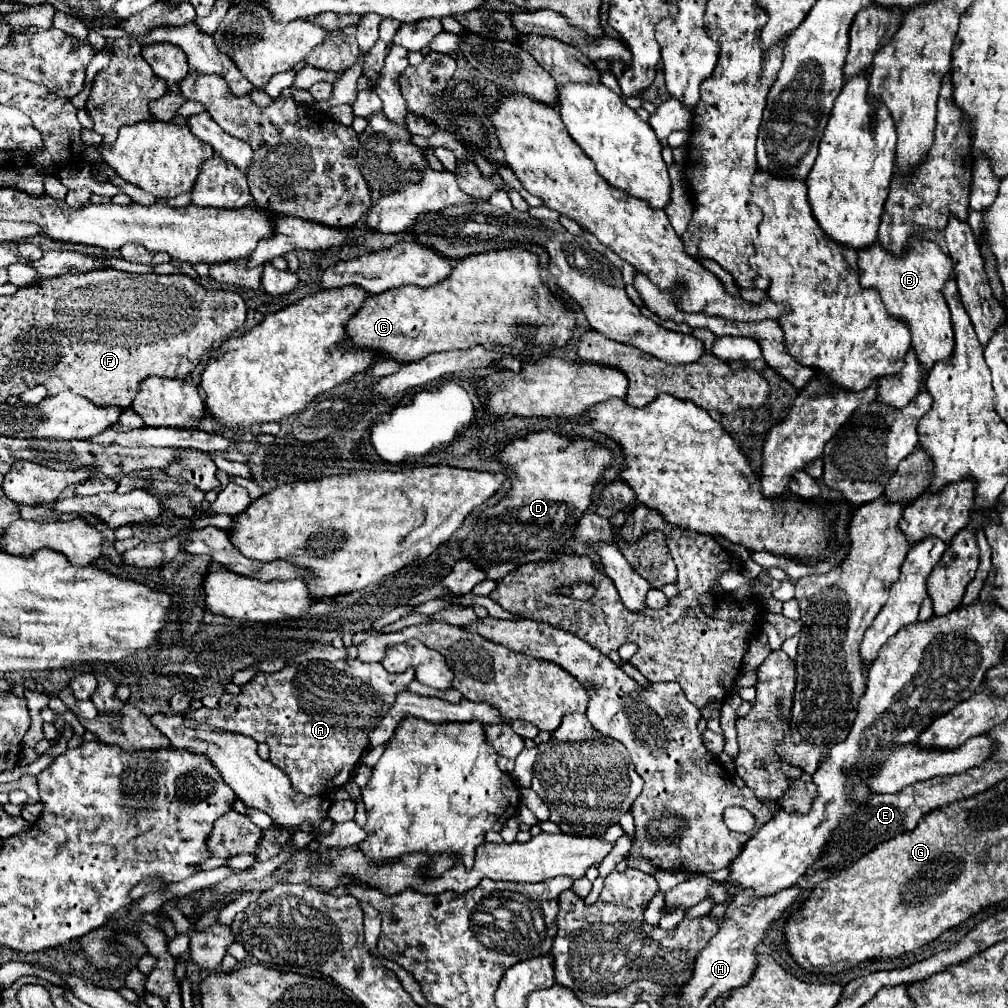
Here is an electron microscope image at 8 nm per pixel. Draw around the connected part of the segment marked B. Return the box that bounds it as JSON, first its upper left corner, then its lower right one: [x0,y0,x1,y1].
[858,241,954,373]

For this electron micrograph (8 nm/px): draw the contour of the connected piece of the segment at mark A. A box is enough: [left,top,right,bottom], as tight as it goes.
[184,659,414,795]

